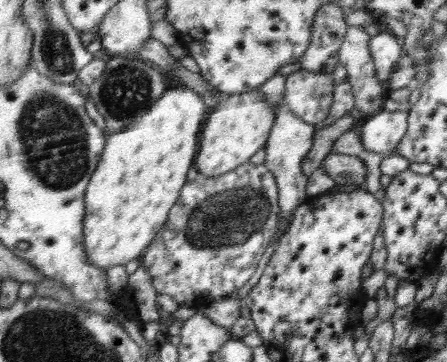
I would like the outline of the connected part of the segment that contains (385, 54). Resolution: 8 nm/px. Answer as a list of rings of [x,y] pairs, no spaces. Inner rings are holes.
[[[385,28],[372,36],[372,59],[375,61],[379,81],[384,86],[401,59],[401,44],[397,42],[397,39],[392,32]]]

